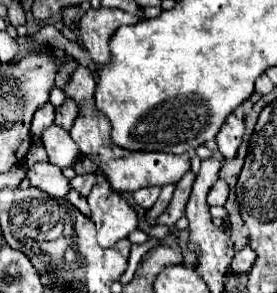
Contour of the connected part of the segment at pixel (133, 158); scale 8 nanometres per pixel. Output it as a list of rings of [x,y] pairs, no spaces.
[[[77,66],[77,70],[73,72],[65,94],[69,98],[73,98],[79,106],[79,116],[71,128],[71,138],[75,140],[75,144],[79,146],[81,154],[87,156],[91,162],[95,162],[103,174],[107,176],[109,184],[115,190],[123,190],[123,192],[135,192],[139,188],[147,188],[147,186],[165,186],[165,184],[175,184],[185,172],[189,172],[191,164],[189,164],[189,156],[187,154],[163,154],[163,152],[129,152],[127,148],[119,148],[113,140],[111,140],[111,124],[109,120],[95,108],[95,76],[91,74],[89,68],[85,66]]]

